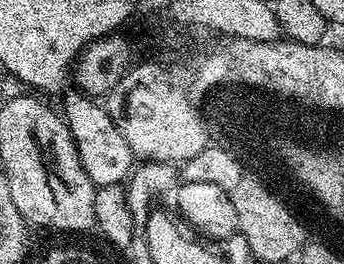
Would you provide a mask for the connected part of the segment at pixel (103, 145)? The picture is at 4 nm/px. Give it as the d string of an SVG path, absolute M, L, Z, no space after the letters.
M70 89L65 95L63 118L75 141L79 161L87 177L91 177L93 186L98 188L116 183L124 184L135 167L135 156L131 145L127 145L123 133L119 133L119 125L115 125L108 110L102 104L100 107L97 103L100 102L96 98L84 95L76 89Z

